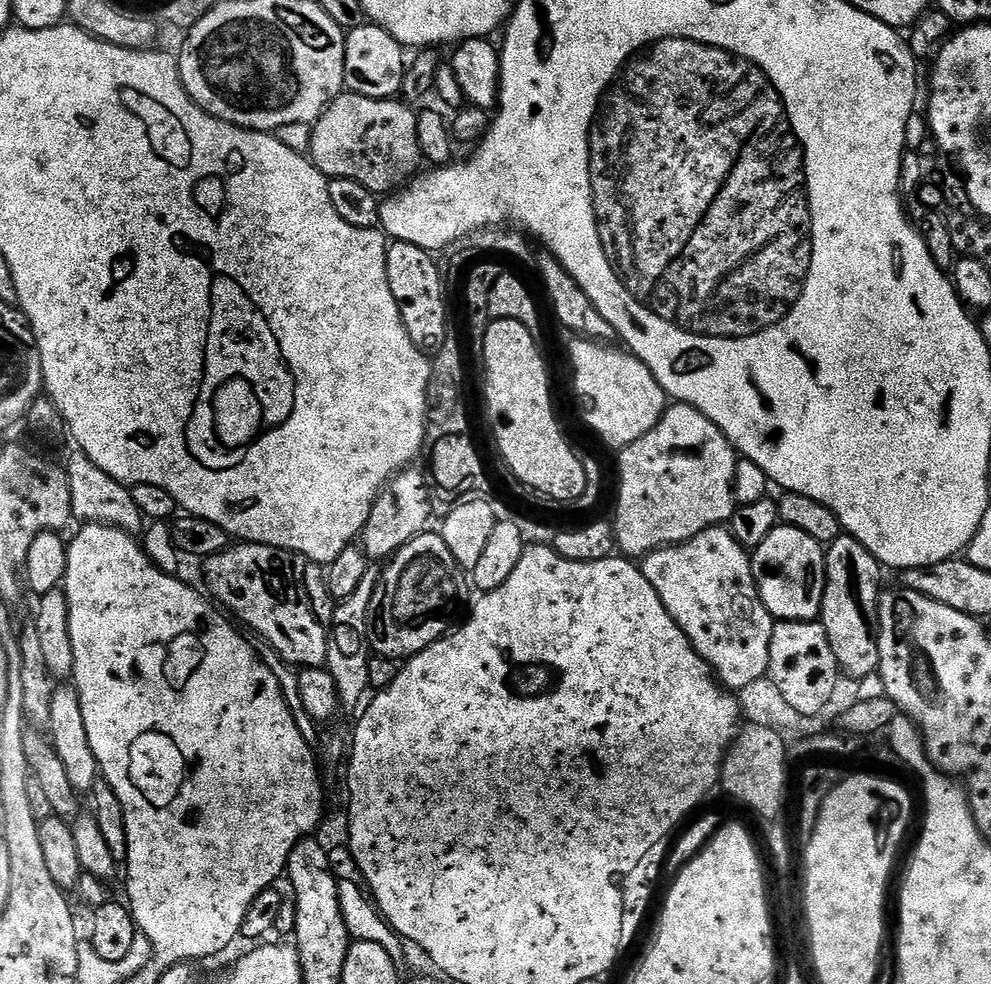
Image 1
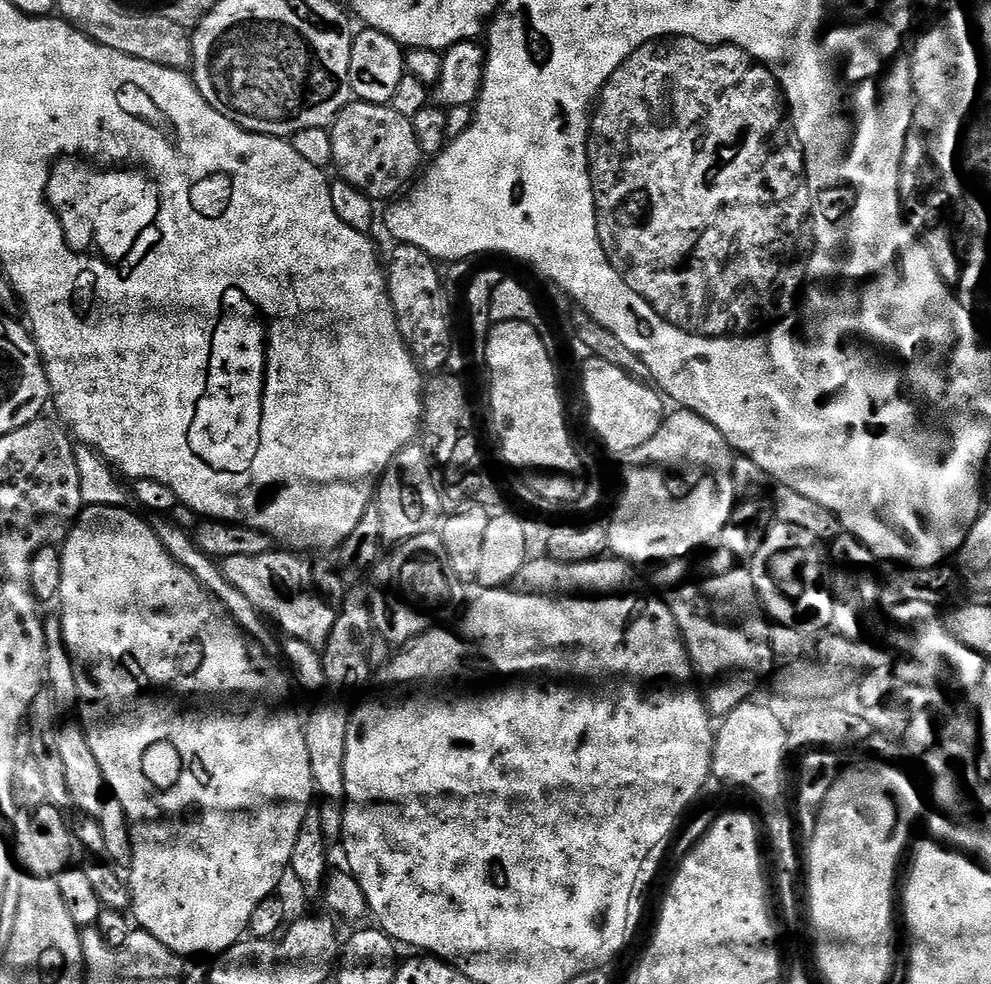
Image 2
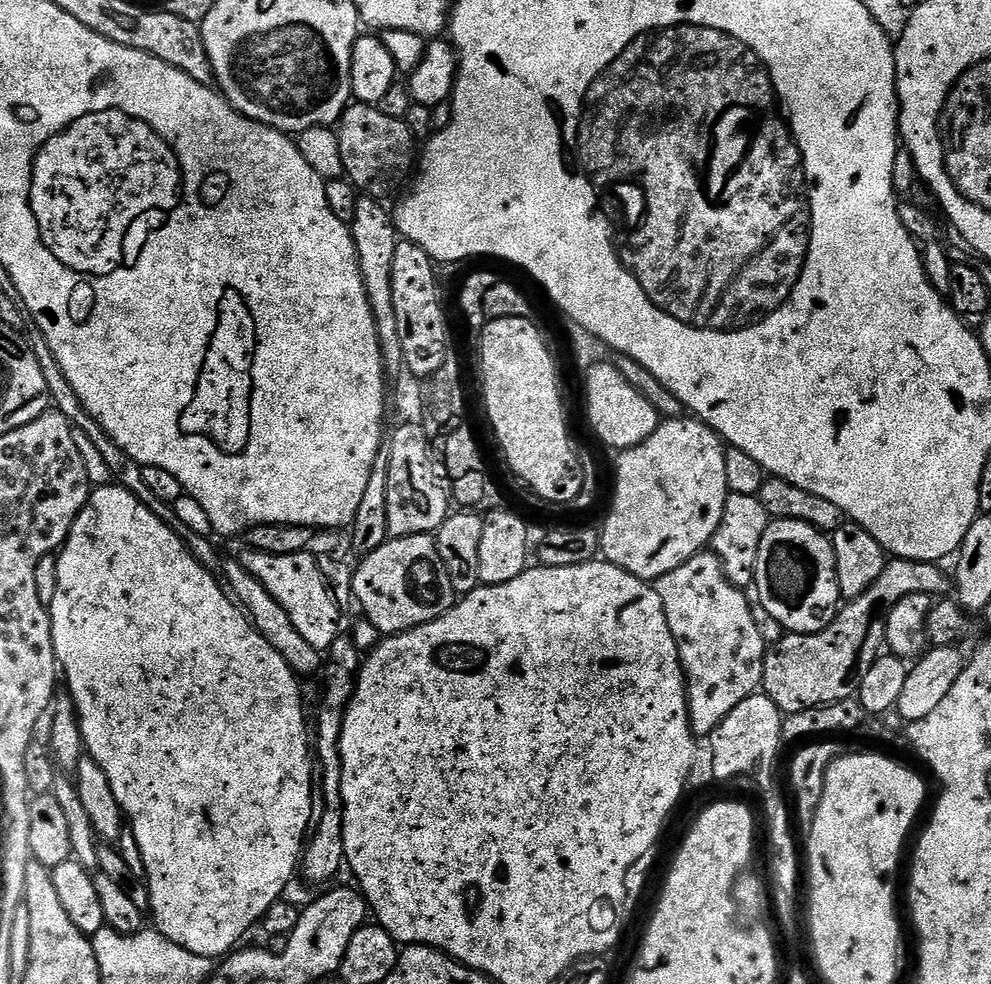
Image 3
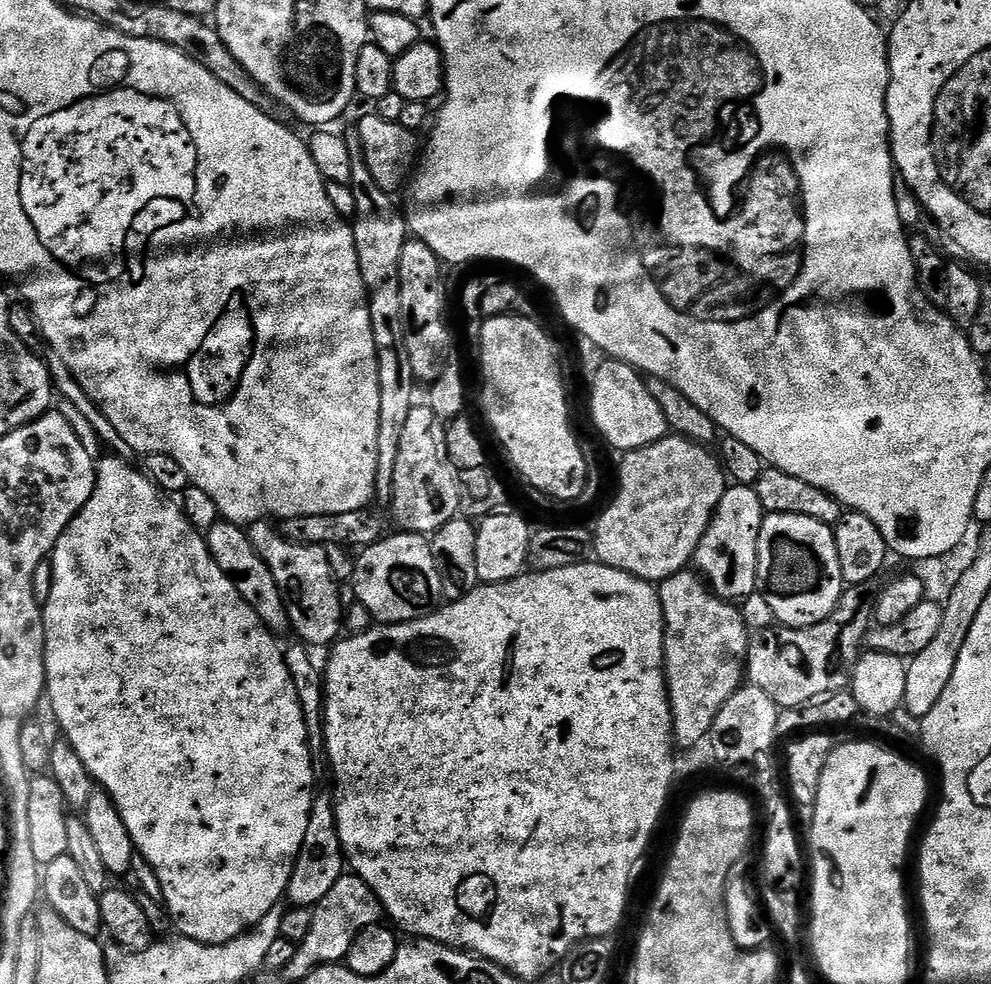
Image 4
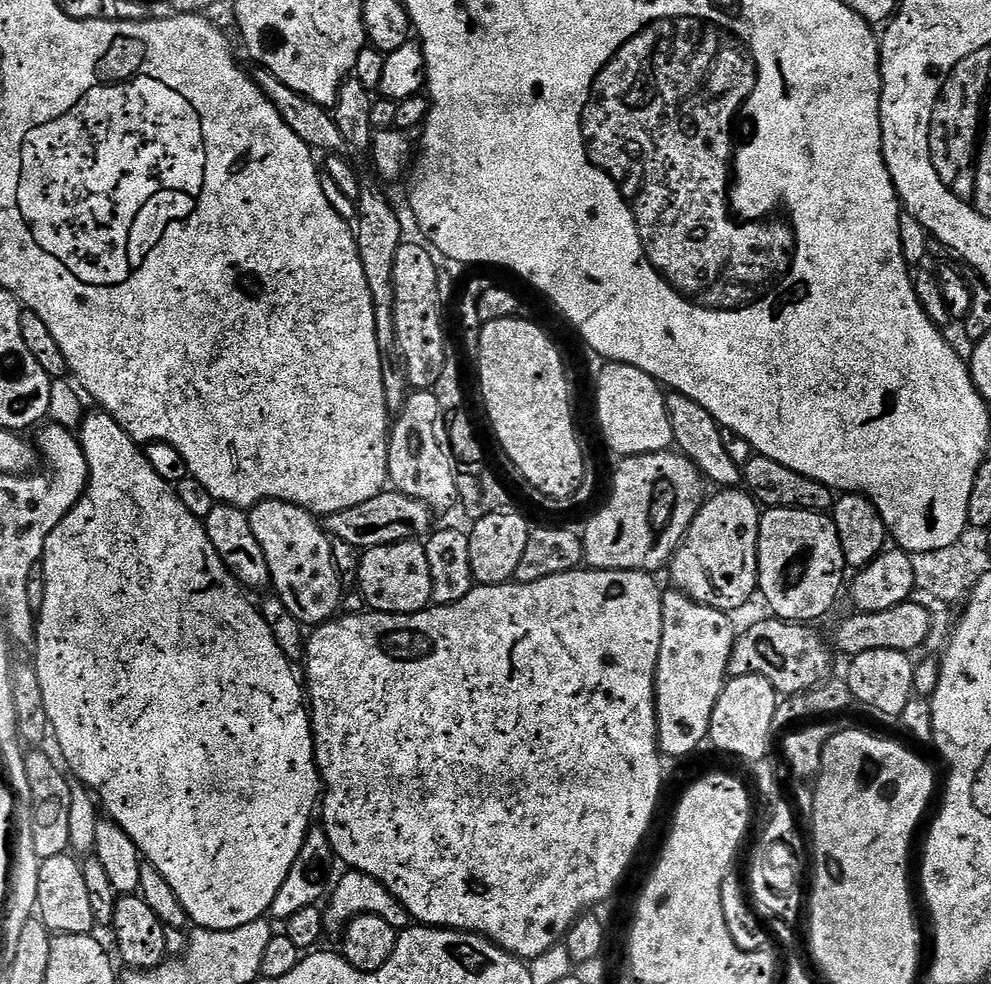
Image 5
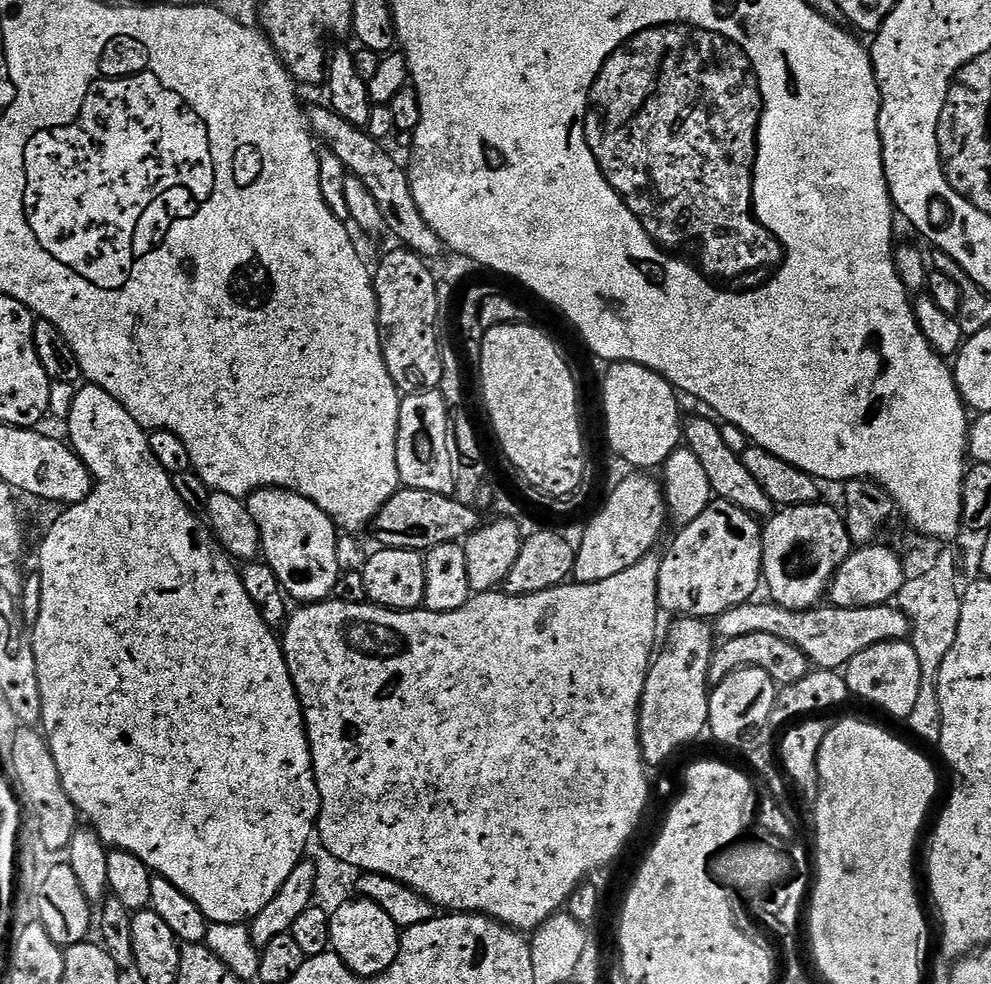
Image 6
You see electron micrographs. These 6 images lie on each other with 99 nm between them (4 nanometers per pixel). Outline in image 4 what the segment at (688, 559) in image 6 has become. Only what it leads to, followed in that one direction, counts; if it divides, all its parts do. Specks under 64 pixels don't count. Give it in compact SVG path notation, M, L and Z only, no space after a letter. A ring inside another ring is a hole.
M735 483L725 487L722 502L718 502L716 513L712 515L712 521L706 530L706 534L702 534L702 538L698 542L694 557L695 571L703 577L709 589L715 592L720 599L729 602L743 602L750 593L757 591L758 534L762 530L765 515L762 502L758 502L755 487Z

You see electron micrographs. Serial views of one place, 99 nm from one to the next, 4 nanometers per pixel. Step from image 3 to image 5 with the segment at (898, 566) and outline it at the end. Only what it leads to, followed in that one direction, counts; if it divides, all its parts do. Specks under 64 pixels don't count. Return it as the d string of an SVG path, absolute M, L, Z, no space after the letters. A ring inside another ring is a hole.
M767 618L752 624L741 631L736 637L730 662L728 663L729 677L761 676L774 686L781 696L797 696L799 692L808 692L817 688L833 675L833 649L815 632L815 627L804 622L793 622L779 618Z

